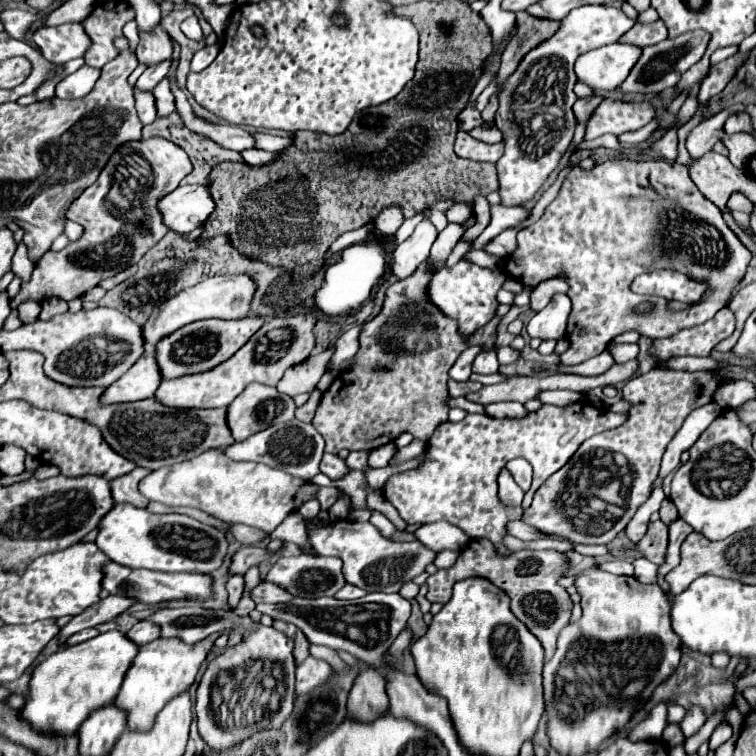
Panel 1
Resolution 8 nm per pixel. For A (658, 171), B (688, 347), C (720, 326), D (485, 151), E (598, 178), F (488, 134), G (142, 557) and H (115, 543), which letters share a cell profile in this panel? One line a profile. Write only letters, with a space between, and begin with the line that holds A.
A E
B C
D
F
G H

